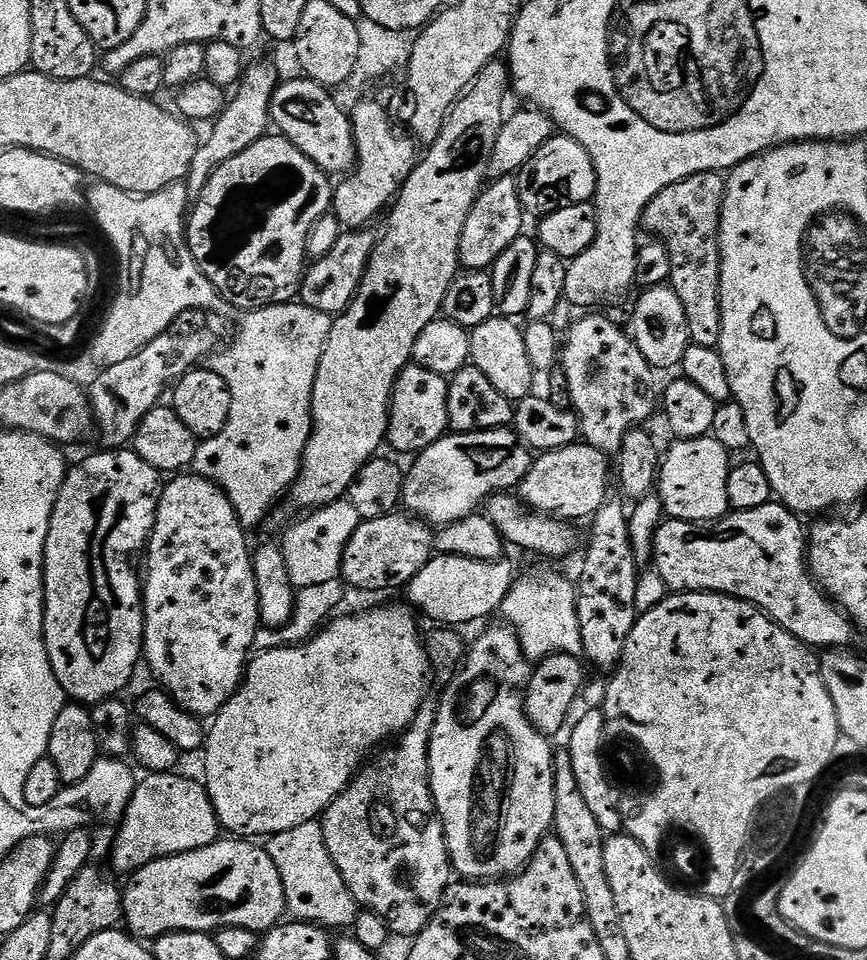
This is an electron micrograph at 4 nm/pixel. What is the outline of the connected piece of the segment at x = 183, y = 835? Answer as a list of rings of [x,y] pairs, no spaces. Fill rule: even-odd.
[[[154,772],[137,783],[123,819],[119,821],[116,841],[112,844],[113,873],[131,874],[164,856],[186,854],[221,839],[222,829],[208,789],[199,779],[176,775]]]

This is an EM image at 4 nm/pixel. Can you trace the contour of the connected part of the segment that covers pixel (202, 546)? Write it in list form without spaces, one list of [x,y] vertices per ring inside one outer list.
[[[176,474],[172,480],[160,489],[160,501],[156,511],[156,521],[152,527],[152,533],[142,553],[144,559],[144,572],[142,568],[142,595],[144,597],[144,651],[143,659],[148,660],[148,668],[156,675],[156,680],[161,689],[171,696],[172,701],[182,710],[201,718],[215,717],[216,713],[224,707],[225,702],[230,699],[240,687],[244,673],[250,663],[250,653],[256,642],[256,633],[260,631],[260,607],[258,606],[258,586],[254,582],[254,570],[252,569],[252,553],[250,543],[244,537],[245,525],[236,517],[234,506],[230,506],[230,498],[213,480],[205,476],[195,474]]]

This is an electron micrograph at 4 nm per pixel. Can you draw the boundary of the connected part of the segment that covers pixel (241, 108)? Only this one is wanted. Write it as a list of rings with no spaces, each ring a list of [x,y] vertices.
[[[249,63],[245,67],[238,87],[231,93],[220,117],[211,121],[207,129],[208,137],[205,140],[203,137],[202,143],[194,154],[194,162],[190,162],[190,170],[186,177],[189,197],[195,198],[202,194],[206,182],[212,177],[214,170],[218,170],[218,166],[230,162],[230,158],[242,154],[242,150],[254,146],[254,142],[269,135],[272,95],[277,83],[278,77],[274,65]]]

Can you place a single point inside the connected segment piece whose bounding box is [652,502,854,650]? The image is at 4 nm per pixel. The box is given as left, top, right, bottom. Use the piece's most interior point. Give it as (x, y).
(759, 555)

